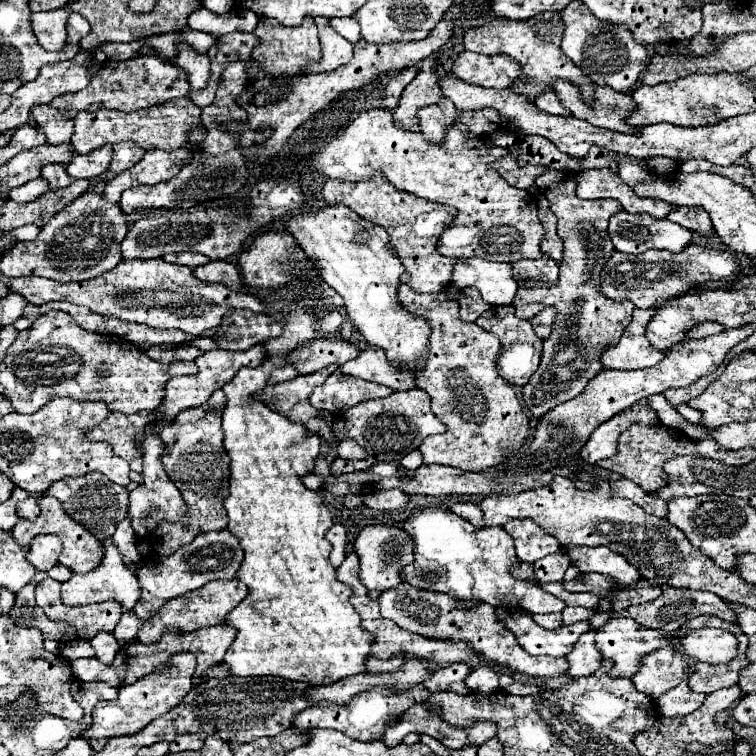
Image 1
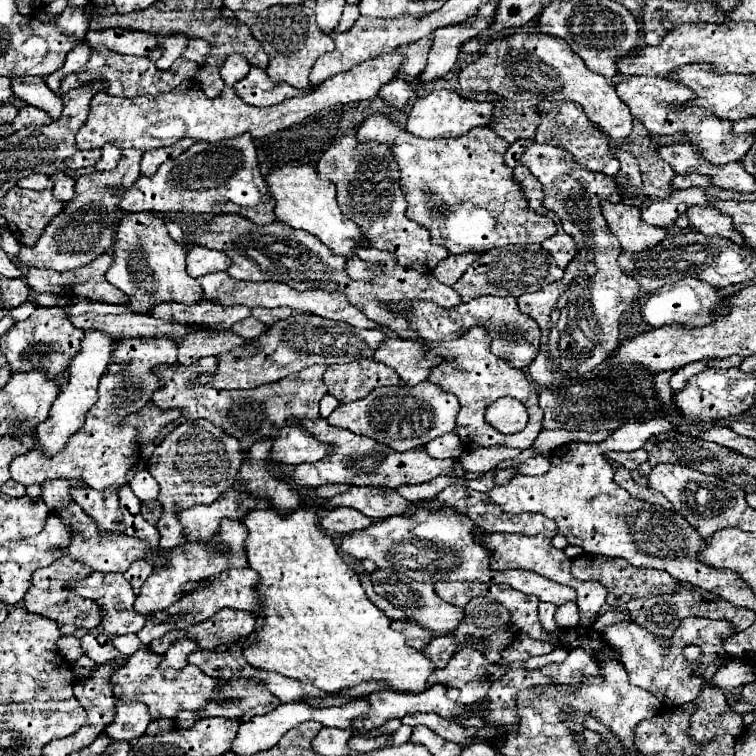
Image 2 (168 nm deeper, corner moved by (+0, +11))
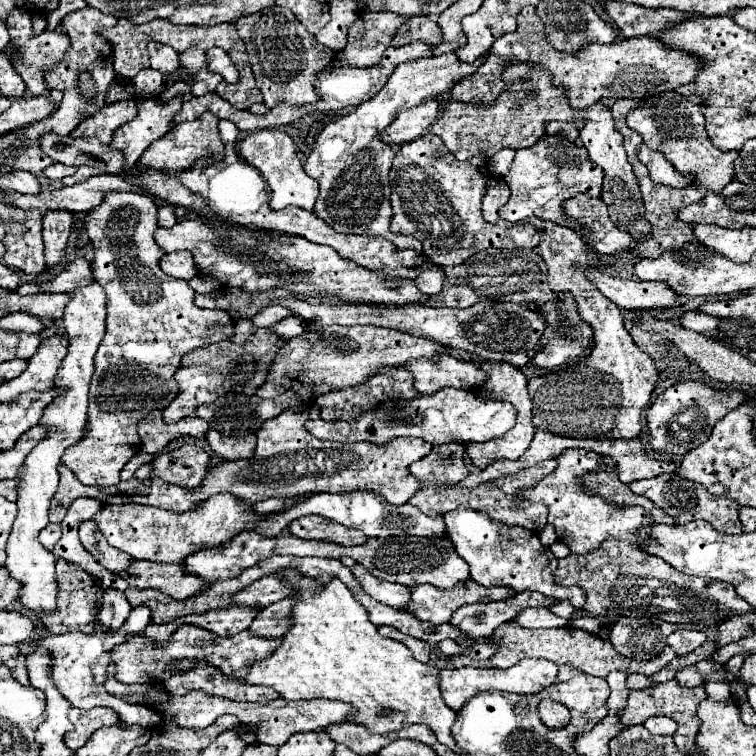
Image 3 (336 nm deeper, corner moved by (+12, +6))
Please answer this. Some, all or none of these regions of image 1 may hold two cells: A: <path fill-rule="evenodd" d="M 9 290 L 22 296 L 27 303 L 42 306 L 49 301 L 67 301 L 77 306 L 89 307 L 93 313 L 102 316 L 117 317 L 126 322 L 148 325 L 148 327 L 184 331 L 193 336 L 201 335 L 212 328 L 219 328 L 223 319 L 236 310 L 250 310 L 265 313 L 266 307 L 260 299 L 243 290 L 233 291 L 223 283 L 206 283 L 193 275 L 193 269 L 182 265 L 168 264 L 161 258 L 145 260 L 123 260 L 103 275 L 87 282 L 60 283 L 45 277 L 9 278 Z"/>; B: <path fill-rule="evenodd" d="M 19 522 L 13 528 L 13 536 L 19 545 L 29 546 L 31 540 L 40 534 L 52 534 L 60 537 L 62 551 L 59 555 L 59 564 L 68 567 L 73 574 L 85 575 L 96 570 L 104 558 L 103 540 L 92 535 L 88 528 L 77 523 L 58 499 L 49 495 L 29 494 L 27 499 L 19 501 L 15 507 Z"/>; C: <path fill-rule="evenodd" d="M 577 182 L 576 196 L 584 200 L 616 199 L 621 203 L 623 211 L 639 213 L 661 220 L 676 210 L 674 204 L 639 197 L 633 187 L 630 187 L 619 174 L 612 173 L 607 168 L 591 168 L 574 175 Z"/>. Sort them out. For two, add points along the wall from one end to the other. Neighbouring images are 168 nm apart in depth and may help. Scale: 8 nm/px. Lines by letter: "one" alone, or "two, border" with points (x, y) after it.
A: one
B: two, border (37, 495), (36, 502), (39, 513), (36, 520), (20, 521)
C: one

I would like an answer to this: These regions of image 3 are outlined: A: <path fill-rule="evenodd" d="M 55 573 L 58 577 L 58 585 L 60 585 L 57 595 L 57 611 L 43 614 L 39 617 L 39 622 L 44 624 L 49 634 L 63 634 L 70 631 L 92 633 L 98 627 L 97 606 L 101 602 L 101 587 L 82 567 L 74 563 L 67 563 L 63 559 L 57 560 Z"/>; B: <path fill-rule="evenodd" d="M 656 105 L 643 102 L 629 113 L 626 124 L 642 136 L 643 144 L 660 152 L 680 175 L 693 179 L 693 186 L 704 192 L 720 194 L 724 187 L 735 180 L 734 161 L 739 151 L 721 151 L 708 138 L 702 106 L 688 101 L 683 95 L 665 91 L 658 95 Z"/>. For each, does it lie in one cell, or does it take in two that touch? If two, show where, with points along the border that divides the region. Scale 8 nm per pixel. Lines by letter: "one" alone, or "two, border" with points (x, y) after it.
A: one
B: one

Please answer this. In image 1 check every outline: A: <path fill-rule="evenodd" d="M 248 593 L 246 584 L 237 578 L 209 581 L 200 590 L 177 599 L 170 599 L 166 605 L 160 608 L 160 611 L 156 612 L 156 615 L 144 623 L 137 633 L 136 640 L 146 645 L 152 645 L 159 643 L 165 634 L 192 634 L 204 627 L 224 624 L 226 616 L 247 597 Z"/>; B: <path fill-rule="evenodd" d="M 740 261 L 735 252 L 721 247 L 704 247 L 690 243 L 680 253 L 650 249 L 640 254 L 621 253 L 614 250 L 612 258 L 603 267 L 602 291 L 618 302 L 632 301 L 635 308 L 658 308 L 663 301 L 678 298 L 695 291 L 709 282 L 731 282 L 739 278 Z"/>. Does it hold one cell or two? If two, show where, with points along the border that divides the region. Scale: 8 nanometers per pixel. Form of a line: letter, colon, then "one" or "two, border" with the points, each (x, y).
A: one
B: one

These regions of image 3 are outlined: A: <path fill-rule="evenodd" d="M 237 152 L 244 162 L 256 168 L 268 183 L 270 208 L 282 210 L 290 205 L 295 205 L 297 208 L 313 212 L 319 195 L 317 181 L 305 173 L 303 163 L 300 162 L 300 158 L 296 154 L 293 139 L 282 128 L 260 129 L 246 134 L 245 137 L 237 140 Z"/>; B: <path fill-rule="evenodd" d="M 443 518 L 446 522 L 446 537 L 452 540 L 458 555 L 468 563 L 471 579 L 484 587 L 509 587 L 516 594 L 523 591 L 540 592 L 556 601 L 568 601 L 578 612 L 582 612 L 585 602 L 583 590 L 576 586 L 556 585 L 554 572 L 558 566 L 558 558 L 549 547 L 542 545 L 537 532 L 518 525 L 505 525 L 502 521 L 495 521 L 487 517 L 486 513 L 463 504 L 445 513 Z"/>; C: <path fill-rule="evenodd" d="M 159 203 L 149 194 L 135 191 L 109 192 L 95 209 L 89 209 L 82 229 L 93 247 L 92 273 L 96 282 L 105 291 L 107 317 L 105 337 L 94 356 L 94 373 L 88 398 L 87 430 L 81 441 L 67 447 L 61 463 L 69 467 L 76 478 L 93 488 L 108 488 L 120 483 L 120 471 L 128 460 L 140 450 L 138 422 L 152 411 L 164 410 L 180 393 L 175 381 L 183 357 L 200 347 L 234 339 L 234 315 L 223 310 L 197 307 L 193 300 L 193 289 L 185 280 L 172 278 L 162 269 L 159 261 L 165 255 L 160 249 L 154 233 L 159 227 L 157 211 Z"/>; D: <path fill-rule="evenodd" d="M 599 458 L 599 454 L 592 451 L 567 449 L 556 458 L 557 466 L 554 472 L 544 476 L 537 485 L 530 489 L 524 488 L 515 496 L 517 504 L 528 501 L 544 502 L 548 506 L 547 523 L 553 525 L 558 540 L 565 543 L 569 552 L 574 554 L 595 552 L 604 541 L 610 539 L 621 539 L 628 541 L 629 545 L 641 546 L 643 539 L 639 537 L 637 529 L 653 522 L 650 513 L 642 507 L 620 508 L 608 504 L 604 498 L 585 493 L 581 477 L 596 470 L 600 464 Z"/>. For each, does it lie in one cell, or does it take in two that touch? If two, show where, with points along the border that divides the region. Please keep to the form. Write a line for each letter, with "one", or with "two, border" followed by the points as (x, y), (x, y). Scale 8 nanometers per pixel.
A: one
B: one
C: one
D: one

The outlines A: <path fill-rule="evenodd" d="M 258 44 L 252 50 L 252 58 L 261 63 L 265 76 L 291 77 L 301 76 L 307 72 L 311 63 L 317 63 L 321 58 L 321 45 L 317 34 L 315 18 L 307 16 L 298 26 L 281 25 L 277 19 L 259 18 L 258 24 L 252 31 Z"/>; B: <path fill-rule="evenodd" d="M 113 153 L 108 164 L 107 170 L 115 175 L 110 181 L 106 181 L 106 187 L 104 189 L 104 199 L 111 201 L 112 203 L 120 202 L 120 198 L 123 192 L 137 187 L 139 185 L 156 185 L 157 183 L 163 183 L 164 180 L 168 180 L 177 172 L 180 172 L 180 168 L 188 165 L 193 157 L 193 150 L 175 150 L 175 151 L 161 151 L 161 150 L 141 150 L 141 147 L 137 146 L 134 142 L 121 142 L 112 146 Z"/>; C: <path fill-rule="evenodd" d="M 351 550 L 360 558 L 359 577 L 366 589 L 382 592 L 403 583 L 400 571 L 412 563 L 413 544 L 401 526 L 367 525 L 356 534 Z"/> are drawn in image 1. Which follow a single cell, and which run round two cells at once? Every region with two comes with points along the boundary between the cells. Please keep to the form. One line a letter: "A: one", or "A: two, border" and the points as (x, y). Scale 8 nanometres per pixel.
A: one
B: two, border (146, 151), (131, 167), (115, 175)
C: one

